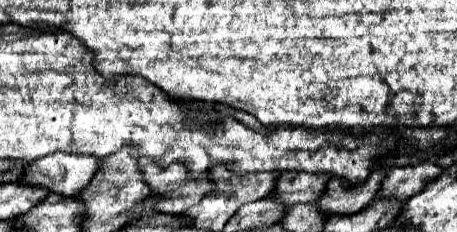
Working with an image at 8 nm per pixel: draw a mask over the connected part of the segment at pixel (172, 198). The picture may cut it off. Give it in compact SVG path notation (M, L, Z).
M139 158L137 164L143 170L145 182L153 188L151 196L159 196L159 202L153 206L157 212L181 214L185 208L197 204L205 192L211 190L207 180L207 172L201 174L197 180L187 180L187 168L181 164L171 166L157 166L149 158Z

